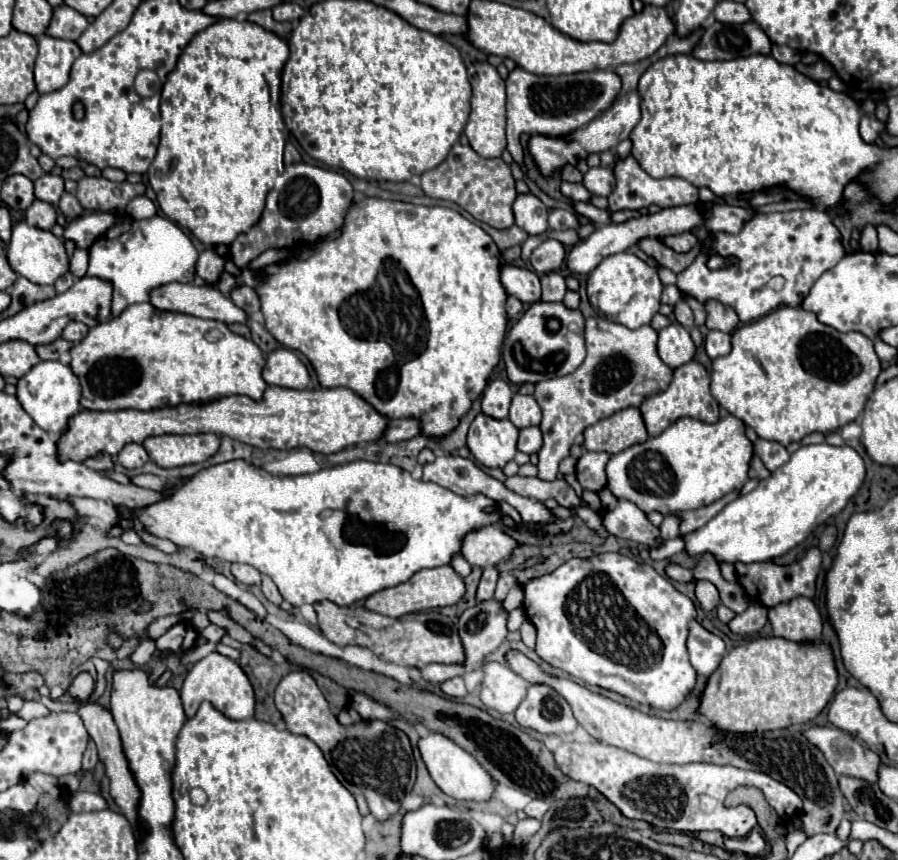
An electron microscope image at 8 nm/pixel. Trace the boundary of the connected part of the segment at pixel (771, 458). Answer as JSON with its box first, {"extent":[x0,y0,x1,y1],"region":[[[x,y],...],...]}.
{"extent":[754,439,790,471],"region":[[[756,439],[754,443],[754,453],[762,459],[766,469],[774,471],[780,465],[784,465],[790,459],[790,453],[776,441],[766,441],[766,439]]]}

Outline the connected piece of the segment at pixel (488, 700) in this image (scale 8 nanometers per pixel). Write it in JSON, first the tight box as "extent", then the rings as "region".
{"extent":[480,663,528,713],"region":[[[486,663],[480,699],[486,707],[500,713],[512,713],[524,699],[528,683],[506,663]]]}

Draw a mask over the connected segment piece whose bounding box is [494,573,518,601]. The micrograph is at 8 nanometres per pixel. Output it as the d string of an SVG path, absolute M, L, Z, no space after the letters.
M502 573L502 575L500 575L500 579L498 579L498 587L496 587L494 599L496 599L496 601L502 601L502 599L506 597L506 593L508 593L512 587L516 587L516 585L518 585L518 581L516 581L512 575Z

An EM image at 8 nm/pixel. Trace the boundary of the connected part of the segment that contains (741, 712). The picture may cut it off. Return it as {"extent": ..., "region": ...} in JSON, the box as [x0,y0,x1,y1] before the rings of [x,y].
{"extent":[698,637,838,733],"region":[[[760,637],[734,647],[708,677],[700,693],[698,715],[728,733],[762,733],[814,719],[830,701],[838,683],[828,645],[794,643],[780,637]]]}

